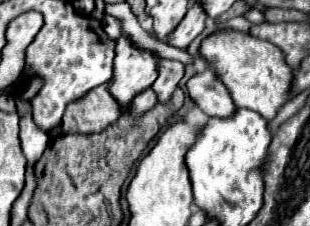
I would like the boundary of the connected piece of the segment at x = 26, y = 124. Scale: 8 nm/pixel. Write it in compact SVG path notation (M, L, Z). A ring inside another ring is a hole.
M25 115L25 119L21 119L21 133L19 133L19 139L21 139L21 147L23 147L23 153L27 157L27 163L29 165L35 165L35 161L43 155L47 143L49 143L49 135L45 131L41 131L31 115Z

